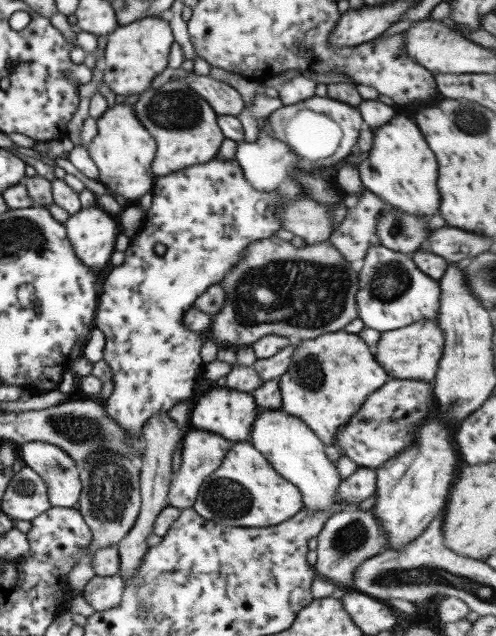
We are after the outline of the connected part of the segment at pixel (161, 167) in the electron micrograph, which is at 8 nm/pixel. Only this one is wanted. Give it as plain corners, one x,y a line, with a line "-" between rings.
170,79
157,89
150,87
140,94
140,98
133,105
138,121
144,125
144,129
148,129
148,133
157,143
152,162
152,173
155,177
216,158
225,138
217,123
218,115
206,99
183,80

